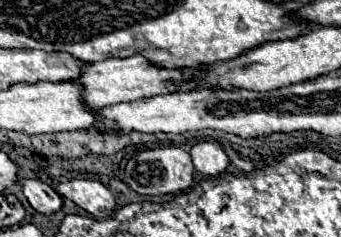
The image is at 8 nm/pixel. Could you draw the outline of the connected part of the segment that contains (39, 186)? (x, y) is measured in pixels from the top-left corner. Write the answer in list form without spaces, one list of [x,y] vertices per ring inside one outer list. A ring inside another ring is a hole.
[[[26,179],[24,181],[24,195],[28,203],[42,215],[52,215],[62,207],[62,197],[46,183],[38,179]]]

